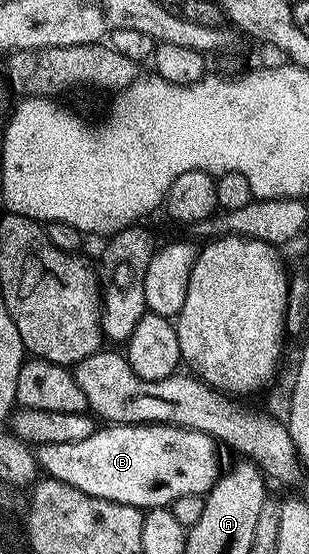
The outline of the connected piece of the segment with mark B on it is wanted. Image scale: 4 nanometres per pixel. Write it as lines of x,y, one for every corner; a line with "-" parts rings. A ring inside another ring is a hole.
108,423
96,427
95,432
81,442
41,444
34,449
38,467
42,471
44,468
50,479
59,480
69,489
83,491
98,499
142,510
168,507
178,496
203,496
210,492
221,475
219,452
220,445
209,434
178,428
176,424

